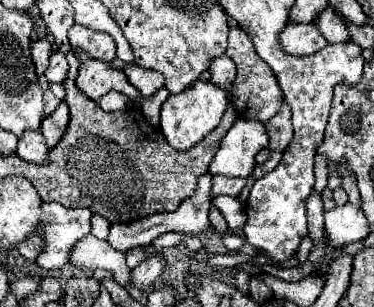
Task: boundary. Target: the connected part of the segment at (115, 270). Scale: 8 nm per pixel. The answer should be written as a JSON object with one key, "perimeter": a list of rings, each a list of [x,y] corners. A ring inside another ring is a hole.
{"perimeter":[[[87,236],[87,240],[83,240],[83,244],[79,244],[79,248],[75,248],[75,252],[71,252],[71,264],[81,266],[81,268],[91,268],[91,270],[103,268],[103,270],[111,272],[113,278],[121,286],[129,284],[131,270],[125,264],[125,254],[111,248],[107,240]]]}

